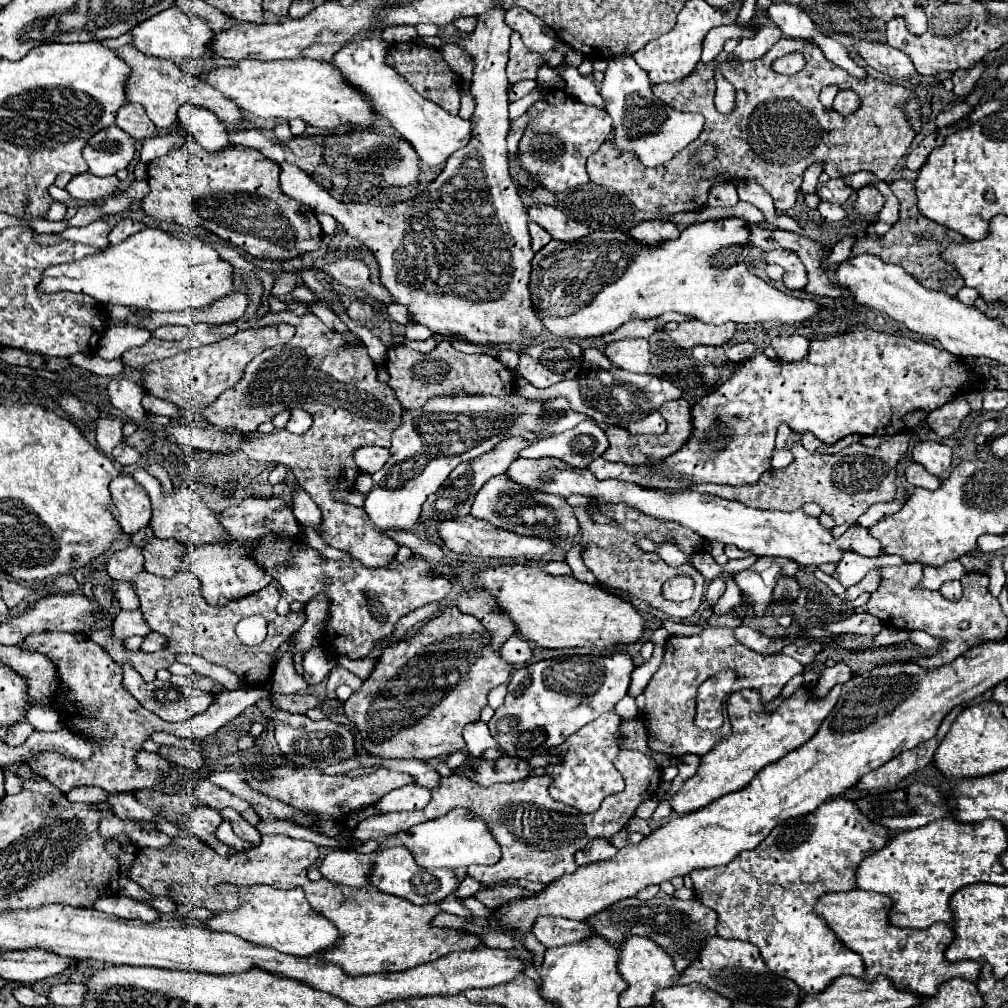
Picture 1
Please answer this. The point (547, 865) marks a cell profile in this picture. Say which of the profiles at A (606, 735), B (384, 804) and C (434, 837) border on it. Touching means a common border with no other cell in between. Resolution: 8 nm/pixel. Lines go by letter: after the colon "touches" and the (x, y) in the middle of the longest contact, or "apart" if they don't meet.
A: touches (601, 801)
B: touches (409, 810)
C: touches (476, 817)

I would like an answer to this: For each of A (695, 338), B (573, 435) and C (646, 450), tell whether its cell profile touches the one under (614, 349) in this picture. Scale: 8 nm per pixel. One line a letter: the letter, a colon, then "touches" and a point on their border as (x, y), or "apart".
A: apart
B: apart
C: apart

